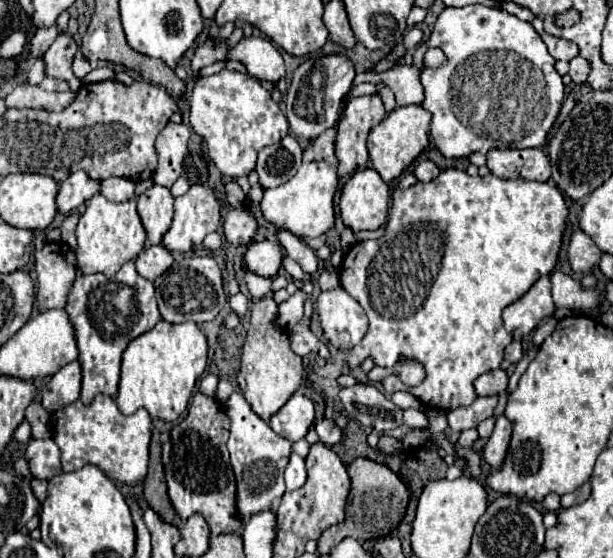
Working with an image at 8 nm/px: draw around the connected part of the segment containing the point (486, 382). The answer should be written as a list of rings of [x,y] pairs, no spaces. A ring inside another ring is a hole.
[[[497,368],[497,370],[491,370],[487,374],[481,374],[477,380],[475,380],[475,392],[477,396],[493,396],[493,394],[501,394],[505,392],[507,388],[507,374],[505,370]]]

